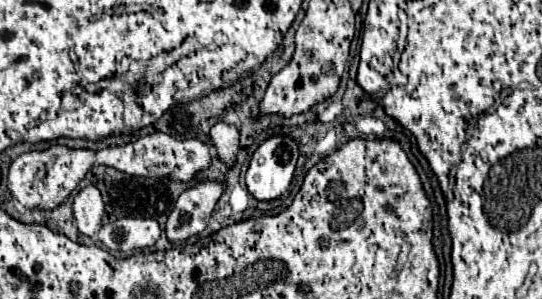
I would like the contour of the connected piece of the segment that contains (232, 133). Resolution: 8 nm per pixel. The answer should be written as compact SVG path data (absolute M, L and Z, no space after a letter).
M220 121L218 125L214 125L210 135L212 135L214 149L218 149L218 155L222 157L222 161L228 165L234 165L234 159L238 153L238 143L240 143L238 127L232 127L232 125L226 125Z

